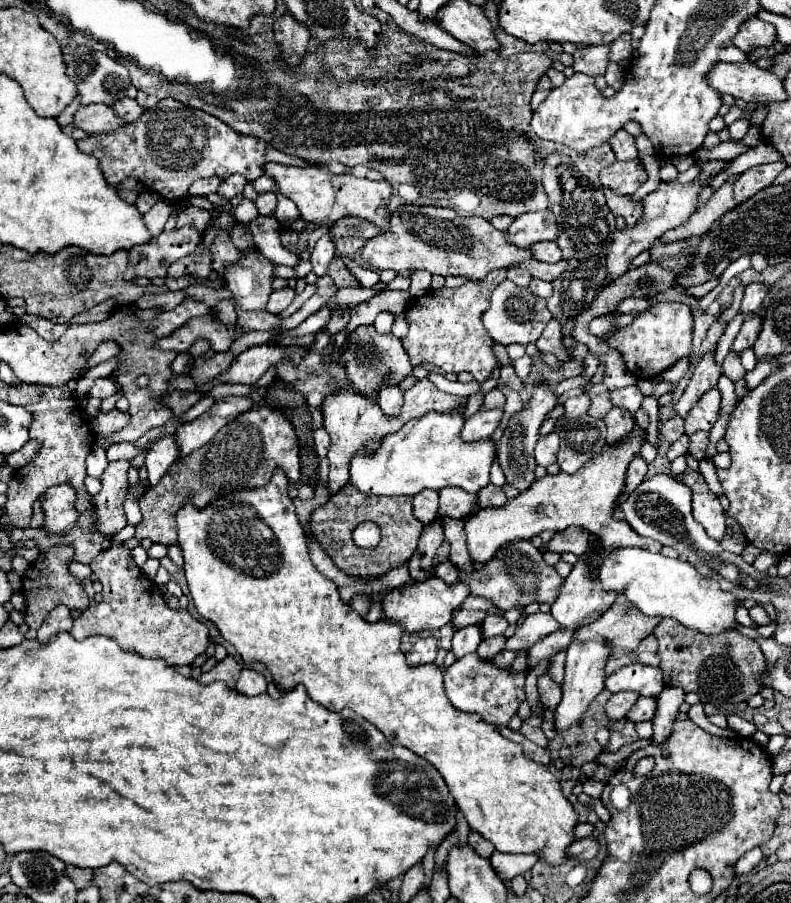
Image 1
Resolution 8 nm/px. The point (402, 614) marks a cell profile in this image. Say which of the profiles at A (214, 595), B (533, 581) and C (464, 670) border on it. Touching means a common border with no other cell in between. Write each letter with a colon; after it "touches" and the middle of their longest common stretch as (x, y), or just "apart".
A: touches (395, 623)
B: touches (467, 584)
C: apart

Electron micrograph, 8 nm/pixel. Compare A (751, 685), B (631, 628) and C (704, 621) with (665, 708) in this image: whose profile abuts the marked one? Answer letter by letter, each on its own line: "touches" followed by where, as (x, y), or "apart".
A: touches (677, 686)
B: apart
C: apart

